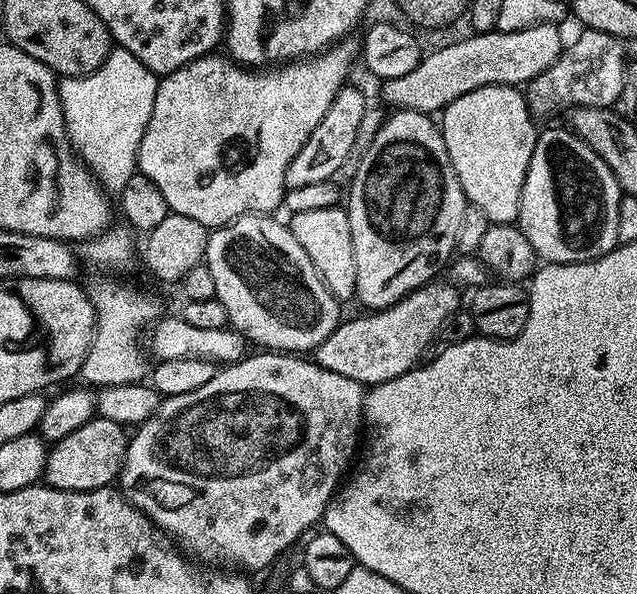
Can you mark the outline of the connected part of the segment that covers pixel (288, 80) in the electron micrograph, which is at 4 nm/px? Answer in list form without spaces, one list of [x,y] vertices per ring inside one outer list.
[[[344,38],[338,44],[324,48],[314,56],[284,62],[278,66],[267,66],[262,70],[237,64],[223,54],[208,54],[199,60],[181,66],[176,72],[162,77],[153,102],[153,114],[149,118],[147,129],[141,138],[138,171],[145,178],[149,178],[149,182],[153,182],[153,186],[157,186],[157,190],[161,190],[171,212],[181,214],[185,218],[193,218],[195,221],[201,222],[201,226],[205,226],[208,230],[223,228],[242,216],[274,213],[276,211],[274,208],[278,204],[280,207],[285,200],[285,193],[288,189],[285,182],[285,170],[289,170],[289,162],[293,162],[293,158],[297,158],[297,150],[301,150],[301,146],[305,146],[305,142],[309,142],[309,134],[313,134],[313,130],[317,130],[317,122],[321,122],[321,118],[325,118],[325,110],[329,110],[329,106],[333,106],[333,98],[337,98],[337,94],[348,83],[347,71],[350,70],[351,63],[354,60],[356,63],[357,60],[357,44],[356,41],[355,44],[353,41],[354,39]]]

